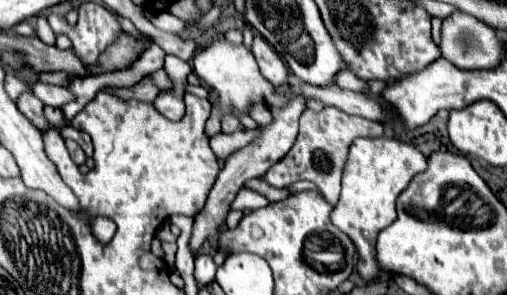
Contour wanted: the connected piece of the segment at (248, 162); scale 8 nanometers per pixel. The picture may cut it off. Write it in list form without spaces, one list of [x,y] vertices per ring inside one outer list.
[[[301,97],[299,99],[291,99],[291,103],[287,103],[287,107],[271,111],[273,113],[273,123],[267,125],[267,127],[261,127],[263,135],[259,139],[255,139],[255,143],[247,145],[243,151],[237,151],[235,155],[231,155],[231,159],[227,159],[227,163],[219,171],[219,177],[215,181],[215,187],[209,193],[209,199],[207,199],[203,211],[195,217],[193,237],[191,237],[191,249],[193,251],[197,251],[205,243],[205,239],[211,237],[211,235],[215,235],[217,229],[219,229],[219,225],[225,223],[227,209],[229,209],[231,201],[235,199],[237,191],[243,187],[243,183],[247,179],[261,177],[263,173],[267,173],[267,169],[271,165],[275,165],[291,149],[291,145],[295,143],[295,137],[297,137],[297,121],[299,121],[299,115],[303,111],[305,111],[305,99],[301,99]]]

